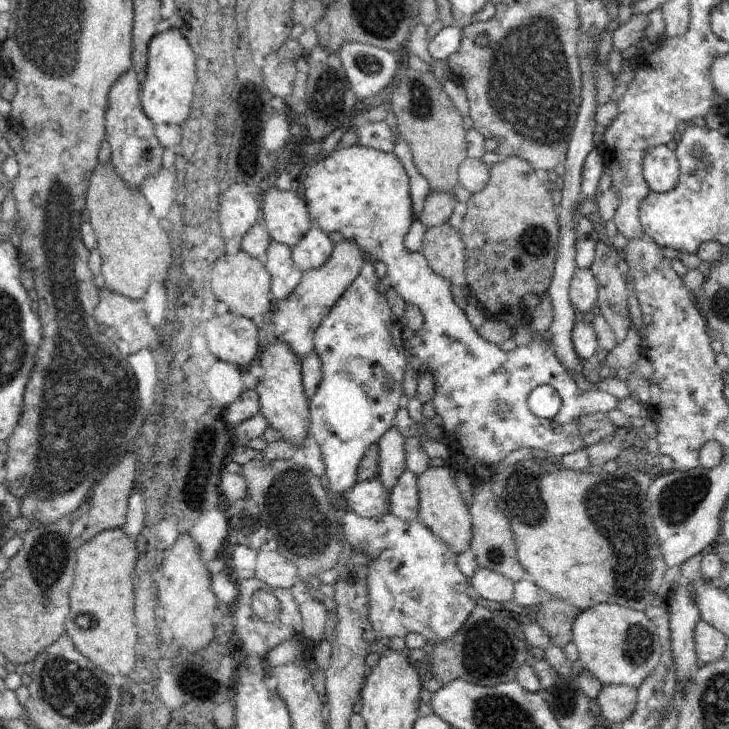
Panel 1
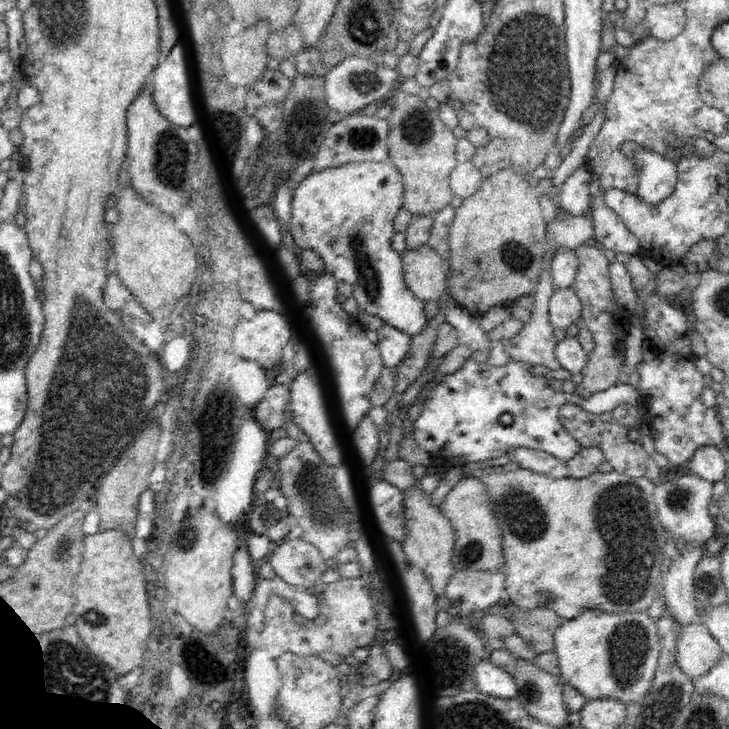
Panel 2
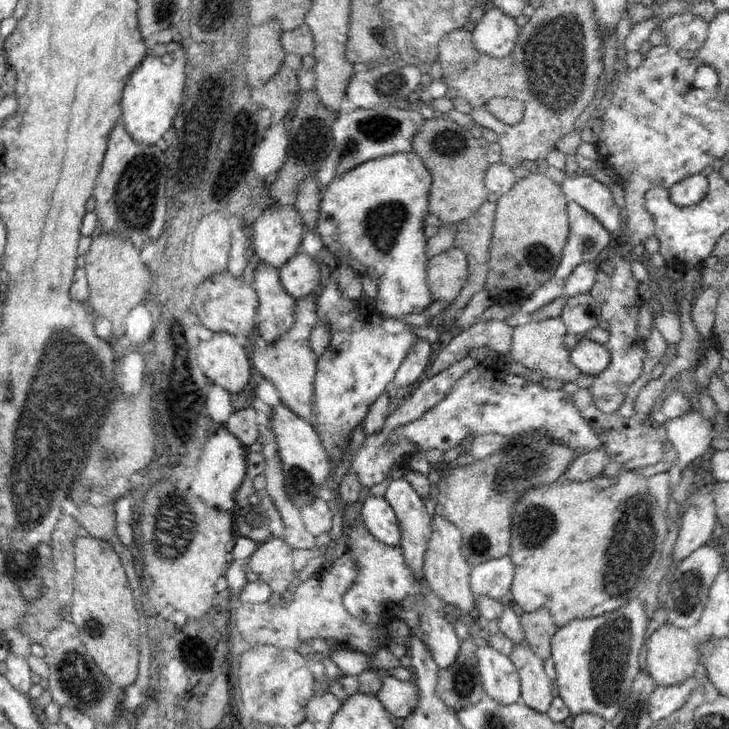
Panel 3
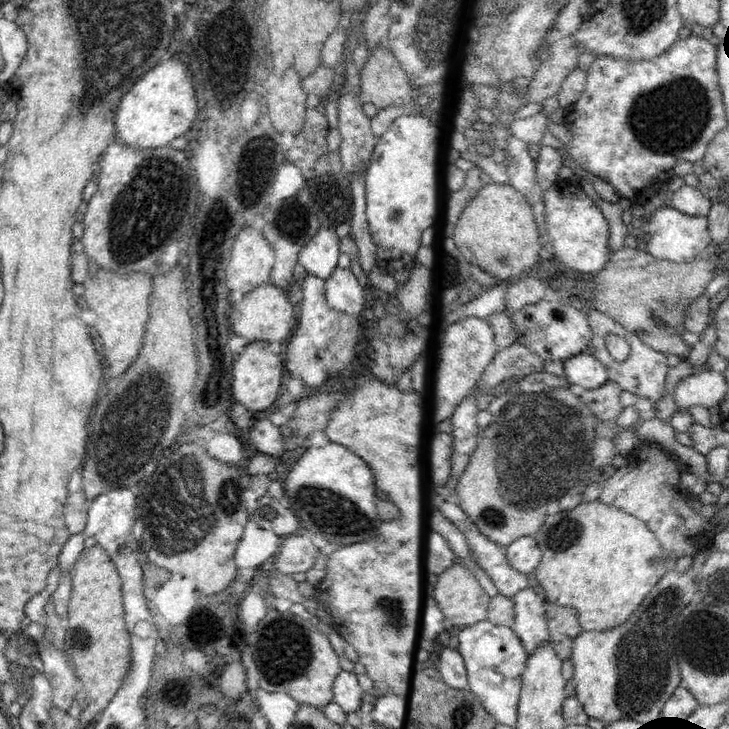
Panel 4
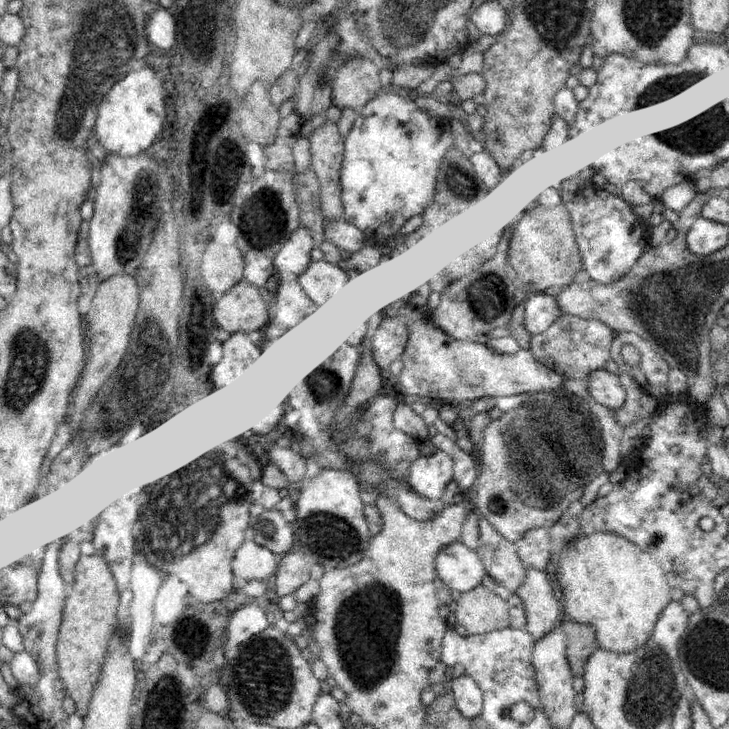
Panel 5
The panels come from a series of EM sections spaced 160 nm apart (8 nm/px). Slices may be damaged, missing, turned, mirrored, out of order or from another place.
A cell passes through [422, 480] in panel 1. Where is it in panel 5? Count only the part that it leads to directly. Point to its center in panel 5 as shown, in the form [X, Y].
[480, 611]

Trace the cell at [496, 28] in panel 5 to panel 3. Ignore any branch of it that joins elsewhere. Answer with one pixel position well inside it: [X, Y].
[495, 36]

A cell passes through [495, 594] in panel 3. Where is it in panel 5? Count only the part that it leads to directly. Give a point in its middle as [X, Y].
[534, 551]

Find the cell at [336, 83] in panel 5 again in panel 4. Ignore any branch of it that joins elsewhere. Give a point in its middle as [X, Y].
[384, 83]

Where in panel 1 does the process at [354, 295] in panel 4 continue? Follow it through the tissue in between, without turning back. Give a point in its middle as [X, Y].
[315, 250]

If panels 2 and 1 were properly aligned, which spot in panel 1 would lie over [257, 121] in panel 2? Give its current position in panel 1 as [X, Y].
[278, 114]

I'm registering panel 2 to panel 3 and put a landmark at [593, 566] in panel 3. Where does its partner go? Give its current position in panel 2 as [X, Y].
[598, 568]

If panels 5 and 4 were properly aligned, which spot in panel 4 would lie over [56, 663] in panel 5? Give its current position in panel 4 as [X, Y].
[64, 660]

